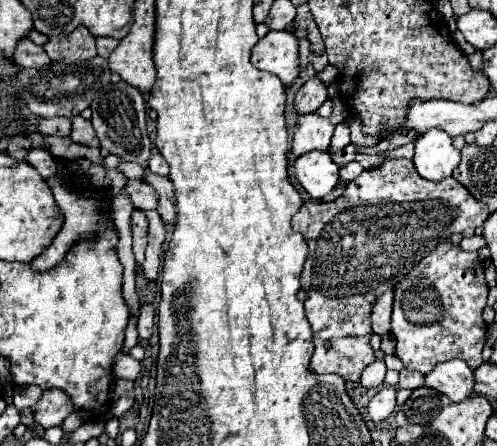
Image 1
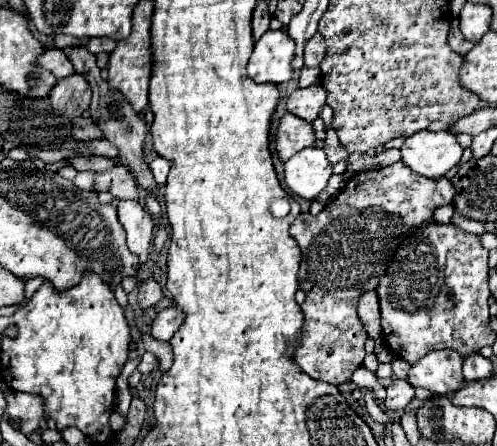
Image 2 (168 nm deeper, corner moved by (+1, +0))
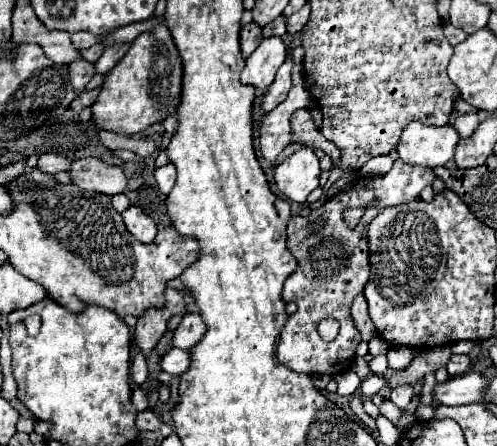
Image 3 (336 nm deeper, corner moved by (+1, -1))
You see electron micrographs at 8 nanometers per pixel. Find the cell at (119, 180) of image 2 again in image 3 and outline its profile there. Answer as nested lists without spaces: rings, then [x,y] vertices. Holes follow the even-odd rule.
[[[95,157],[73,161],[67,173],[69,173],[73,185],[77,185],[81,189],[105,193],[105,195],[123,193],[123,189],[127,185],[127,179],[119,167],[105,165],[103,161],[99,161]]]

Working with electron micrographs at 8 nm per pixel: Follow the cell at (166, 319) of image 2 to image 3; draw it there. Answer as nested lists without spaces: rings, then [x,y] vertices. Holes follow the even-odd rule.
[[[189,313],[183,317],[181,325],[177,327],[177,331],[173,335],[173,345],[189,351],[191,347],[195,347],[203,339],[203,335],[205,335],[205,323],[203,323],[201,315]]]

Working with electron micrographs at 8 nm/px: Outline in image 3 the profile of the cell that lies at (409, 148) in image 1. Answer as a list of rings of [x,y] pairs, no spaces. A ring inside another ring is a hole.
[[[307,109],[295,111],[295,115],[291,117],[291,129],[293,129],[293,135],[295,135],[295,137],[291,139],[291,143],[301,143],[301,145],[311,147],[311,149],[321,149],[321,151],[325,151],[327,155],[331,155],[331,159],[337,163],[341,151],[319,133],[319,129],[317,129],[317,125],[313,123],[311,113],[309,113]]]

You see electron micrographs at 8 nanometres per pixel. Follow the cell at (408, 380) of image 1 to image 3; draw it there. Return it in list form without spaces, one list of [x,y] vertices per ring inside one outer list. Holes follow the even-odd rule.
[[[411,345],[391,347],[391,349],[387,351],[389,367],[391,367],[393,371],[401,371],[401,369],[407,369],[415,357],[417,357],[417,351],[415,351],[415,347],[411,347]]]

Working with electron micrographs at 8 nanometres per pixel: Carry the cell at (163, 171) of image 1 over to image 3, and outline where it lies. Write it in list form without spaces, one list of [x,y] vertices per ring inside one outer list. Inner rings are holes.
[[[169,163],[169,165],[165,165],[165,167],[159,167],[157,171],[155,171],[155,179],[157,179],[157,185],[159,185],[159,189],[161,189],[161,193],[163,195],[167,195],[171,189],[173,189],[173,185],[175,185],[175,167]]]

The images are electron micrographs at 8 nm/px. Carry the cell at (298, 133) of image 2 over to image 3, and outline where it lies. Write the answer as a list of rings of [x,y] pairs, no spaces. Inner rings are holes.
[[[293,85],[287,99],[263,117],[259,125],[259,149],[269,163],[273,163],[277,155],[291,143],[291,115],[301,107],[313,106],[313,103],[303,85]]]

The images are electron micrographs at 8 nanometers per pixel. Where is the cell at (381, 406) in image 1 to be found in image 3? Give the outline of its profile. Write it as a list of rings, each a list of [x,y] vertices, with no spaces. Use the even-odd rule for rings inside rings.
[[[401,385],[401,387],[395,387],[393,391],[391,391],[391,401],[397,405],[397,407],[405,407],[409,401],[411,401],[411,397],[415,395],[415,391],[413,391],[413,387],[411,385]]]

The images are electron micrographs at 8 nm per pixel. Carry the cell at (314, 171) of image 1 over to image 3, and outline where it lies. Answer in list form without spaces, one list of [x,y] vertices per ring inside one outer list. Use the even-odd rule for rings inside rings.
[[[303,147],[275,167],[275,185],[287,199],[305,203],[307,195],[319,187],[319,175],[317,155]]]

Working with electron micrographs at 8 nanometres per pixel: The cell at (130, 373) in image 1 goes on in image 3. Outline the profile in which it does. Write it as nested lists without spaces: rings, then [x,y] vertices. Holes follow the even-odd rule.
[[[173,347],[163,359],[161,359],[161,369],[167,371],[169,375],[183,375],[191,367],[191,357],[187,351]]]

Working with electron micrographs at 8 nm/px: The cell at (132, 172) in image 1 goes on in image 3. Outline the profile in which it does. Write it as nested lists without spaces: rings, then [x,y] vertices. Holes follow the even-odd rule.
[[[51,153],[51,155],[41,155],[35,167],[37,167],[39,171],[43,171],[43,173],[53,175],[53,173],[57,173],[57,171],[67,171],[67,165],[71,165],[71,159],[59,157],[59,155],[53,155],[53,153]]]

